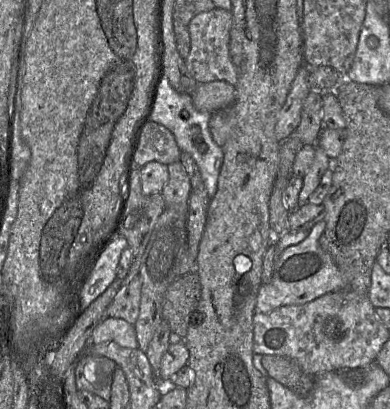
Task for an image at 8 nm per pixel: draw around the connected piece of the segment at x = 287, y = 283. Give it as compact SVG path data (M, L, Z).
M324 219L317 222L303 241L280 253L271 281L262 283L258 290L255 313L268 313L287 305L306 304L326 293L343 289L344 281L338 267L319 243L325 227Z

